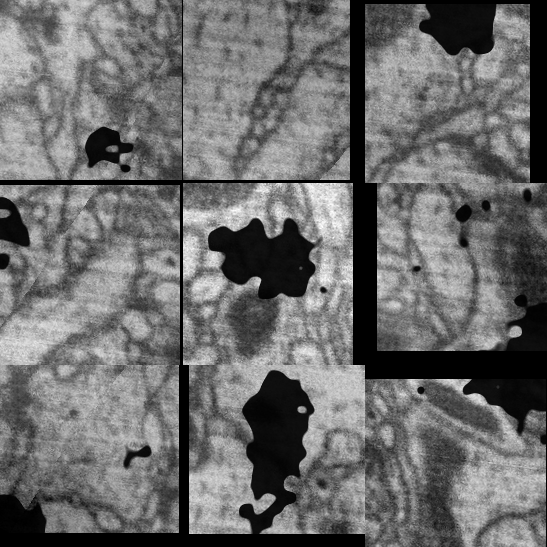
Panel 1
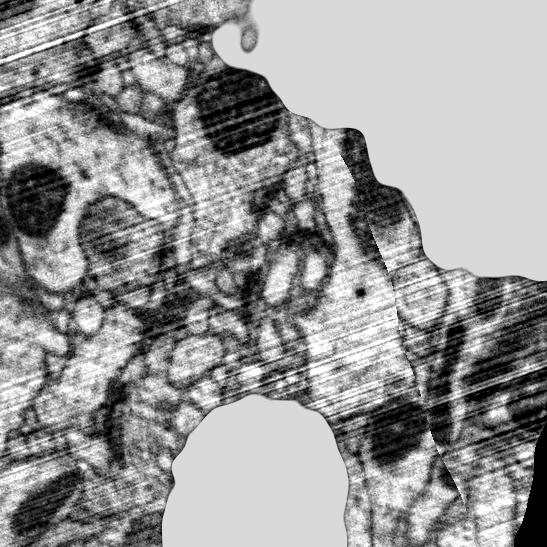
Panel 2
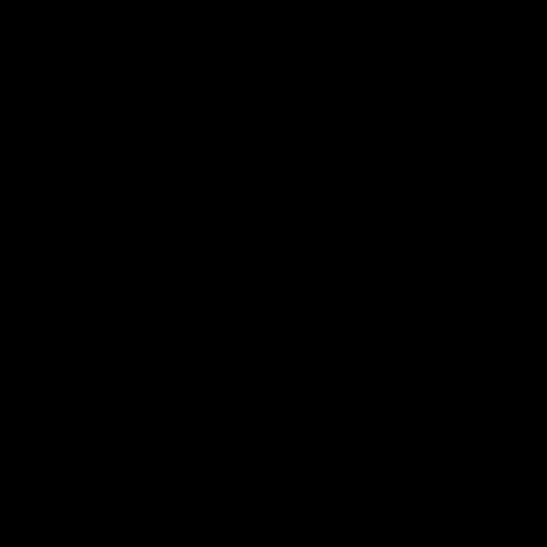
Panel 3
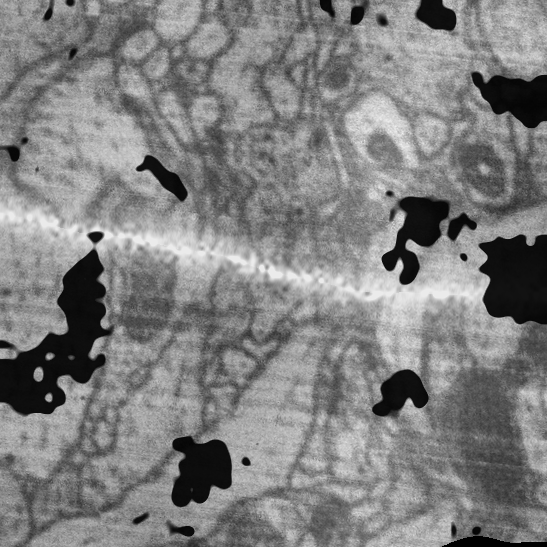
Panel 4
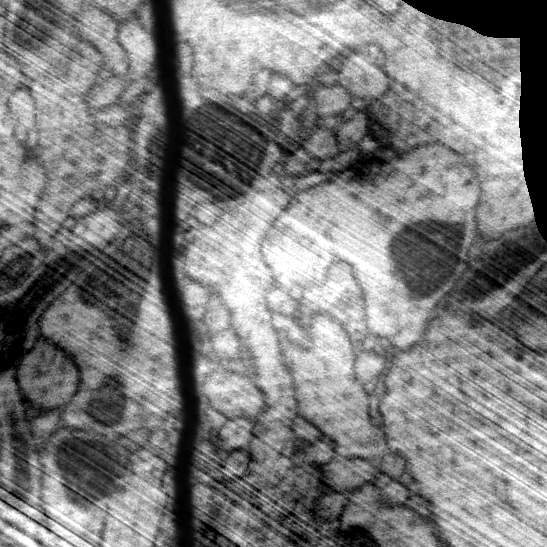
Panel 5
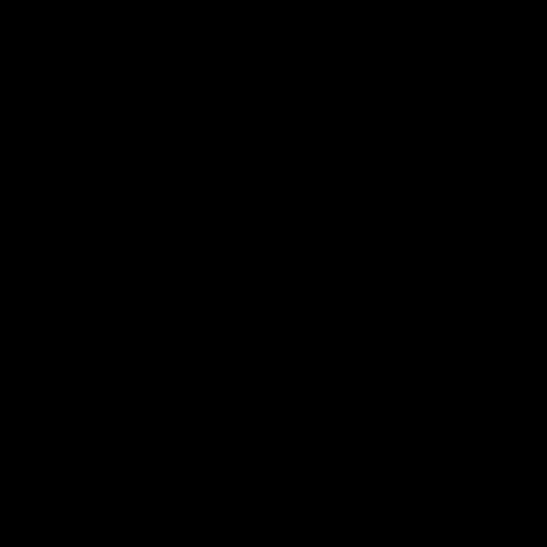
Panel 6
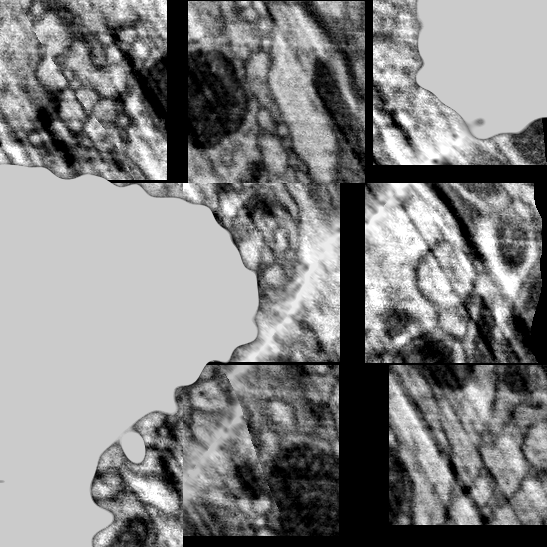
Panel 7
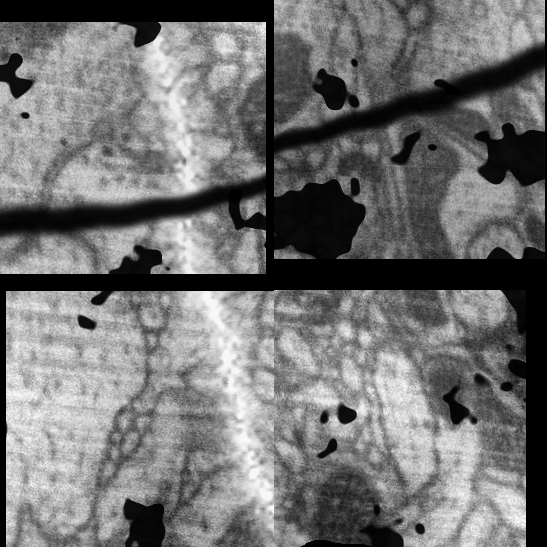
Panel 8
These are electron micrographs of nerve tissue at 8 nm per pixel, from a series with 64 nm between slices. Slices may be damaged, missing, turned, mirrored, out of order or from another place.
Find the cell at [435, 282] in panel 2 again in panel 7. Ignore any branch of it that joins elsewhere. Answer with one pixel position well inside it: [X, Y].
[447, 276]

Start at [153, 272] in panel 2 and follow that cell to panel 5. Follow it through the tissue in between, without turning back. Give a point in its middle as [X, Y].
[338, 298]

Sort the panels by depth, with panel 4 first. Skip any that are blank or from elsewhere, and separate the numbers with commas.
4, 1, 8, 5, 7, 2

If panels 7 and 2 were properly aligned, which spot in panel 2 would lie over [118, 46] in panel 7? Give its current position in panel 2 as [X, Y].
[182, 47]

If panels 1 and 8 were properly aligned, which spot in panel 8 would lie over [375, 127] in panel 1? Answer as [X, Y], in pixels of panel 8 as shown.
[44, 123]

